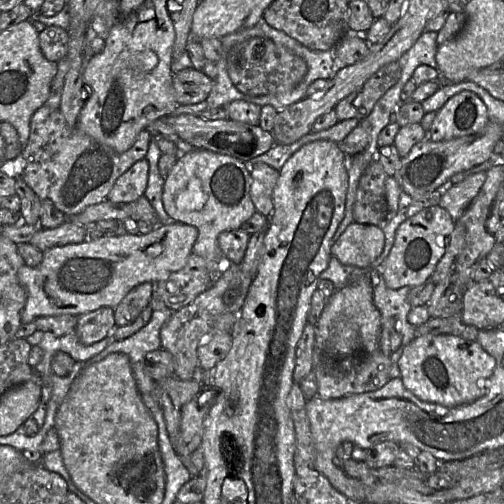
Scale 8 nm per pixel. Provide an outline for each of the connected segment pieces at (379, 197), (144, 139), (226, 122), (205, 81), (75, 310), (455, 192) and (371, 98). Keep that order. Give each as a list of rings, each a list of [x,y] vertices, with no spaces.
[[[377,159],[372,160],[364,169],[353,205],[354,222],[380,226],[389,222],[385,194],[387,177],[382,164]]]
[[[43,105],[31,117],[29,139],[20,154],[24,159],[24,169],[20,178],[41,200],[51,200],[67,217],[72,216],[82,212],[90,205],[107,200],[116,180],[134,163],[146,157],[151,141],[151,134],[147,130],[143,130],[130,149],[117,153],[82,133],[77,127],[69,126],[60,109],[51,110],[48,106]]]
[[[191,114],[170,115],[165,117],[165,120],[182,140],[195,149],[206,149],[235,157],[243,162],[266,153],[275,144],[272,133],[263,130],[259,125],[250,125],[231,119],[206,120]]]
[[[193,67],[185,68],[172,76],[173,95],[179,105],[193,105],[207,99],[213,81]]]
[[[171,222],[159,224],[147,234],[108,235],[85,240],[82,243],[66,244],[49,248],[43,252],[43,259],[38,266],[23,265],[18,269],[17,277],[27,290],[27,299],[21,312],[21,322],[30,323],[38,317],[72,314],[80,316],[100,307],[115,309],[132,287],[142,282],[166,280],[173,272],[181,270],[192,253],[198,229],[193,225]]]
[[[486,172],[471,174],[463,181],[454,184],[440,198],[439,206],[446,209],[454,221],[459,220],[467,206],[477,195],[486,179]]]
[[[394,61],[381,67],[365,81],[360,91],[362,103],[358,108],[359,120],[366,118],[371,113],[375,103],[397,83],[400,76],[400,64]]]

